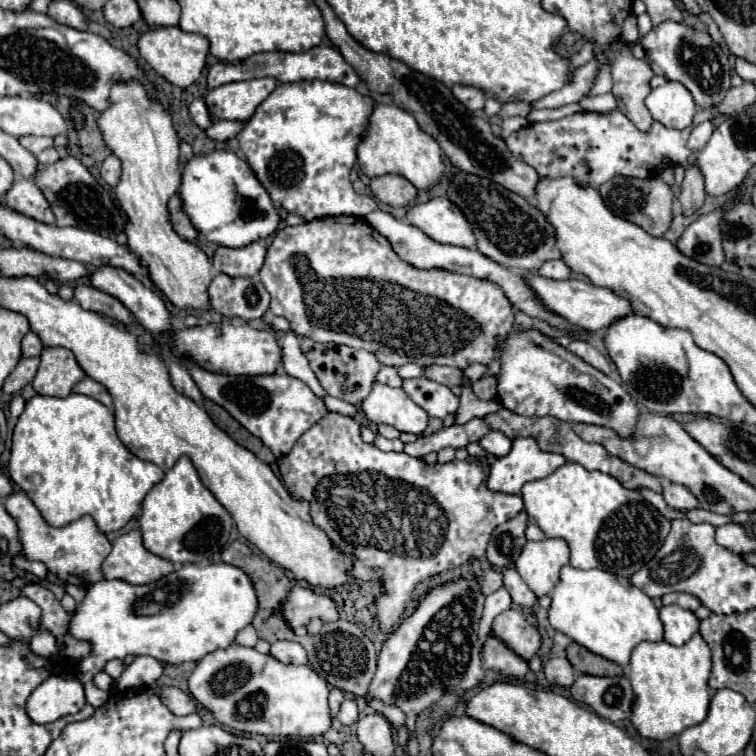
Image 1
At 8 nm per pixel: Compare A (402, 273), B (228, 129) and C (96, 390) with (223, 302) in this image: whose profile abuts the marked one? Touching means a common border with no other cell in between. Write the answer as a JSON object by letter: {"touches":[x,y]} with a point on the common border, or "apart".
{"A":{"touches":[266,291]},"B":"apart","C":"apart"}

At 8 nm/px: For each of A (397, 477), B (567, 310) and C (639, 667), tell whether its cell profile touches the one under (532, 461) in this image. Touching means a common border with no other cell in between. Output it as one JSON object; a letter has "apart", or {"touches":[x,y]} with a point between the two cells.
{"A":{"touches":[502,491]},"B":"apart","C":"apart"}

